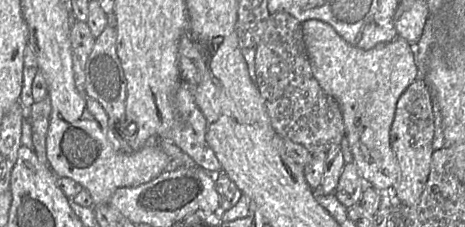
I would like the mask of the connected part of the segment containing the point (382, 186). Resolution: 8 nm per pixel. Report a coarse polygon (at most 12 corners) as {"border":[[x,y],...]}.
{"border":[[302,22],[314,77],[340,105],[353,163],[391,193],[397,101],[417,79],[400,38],[364,50]]}

